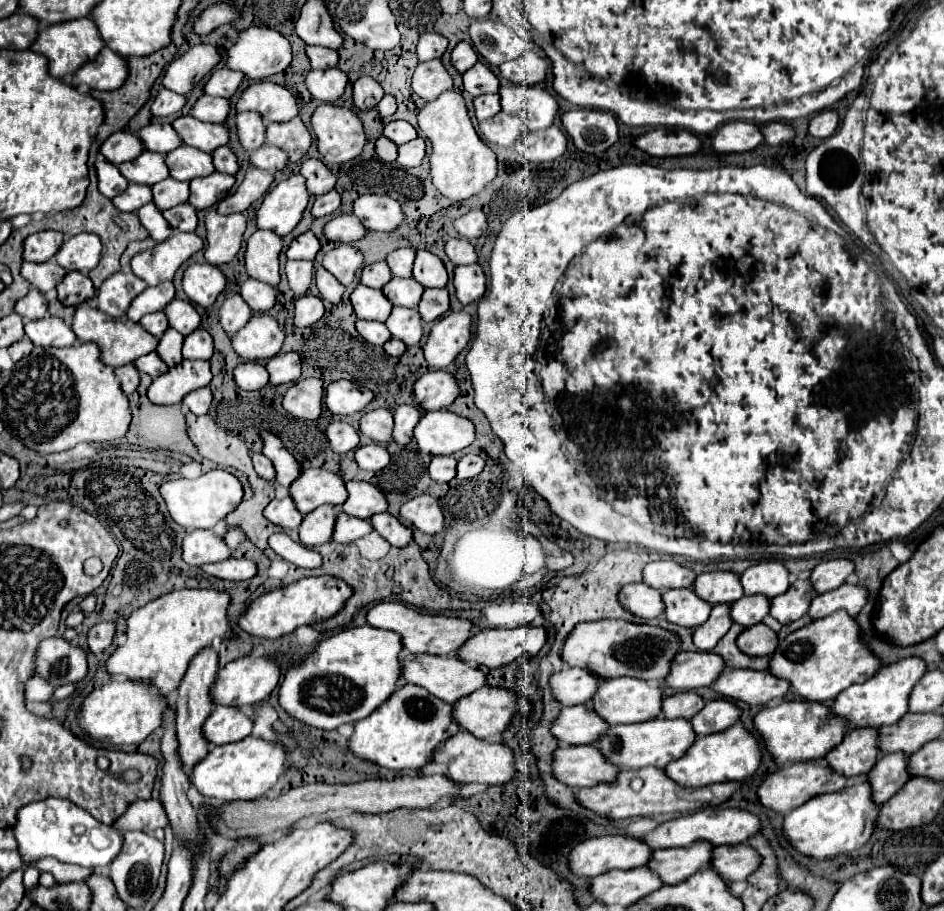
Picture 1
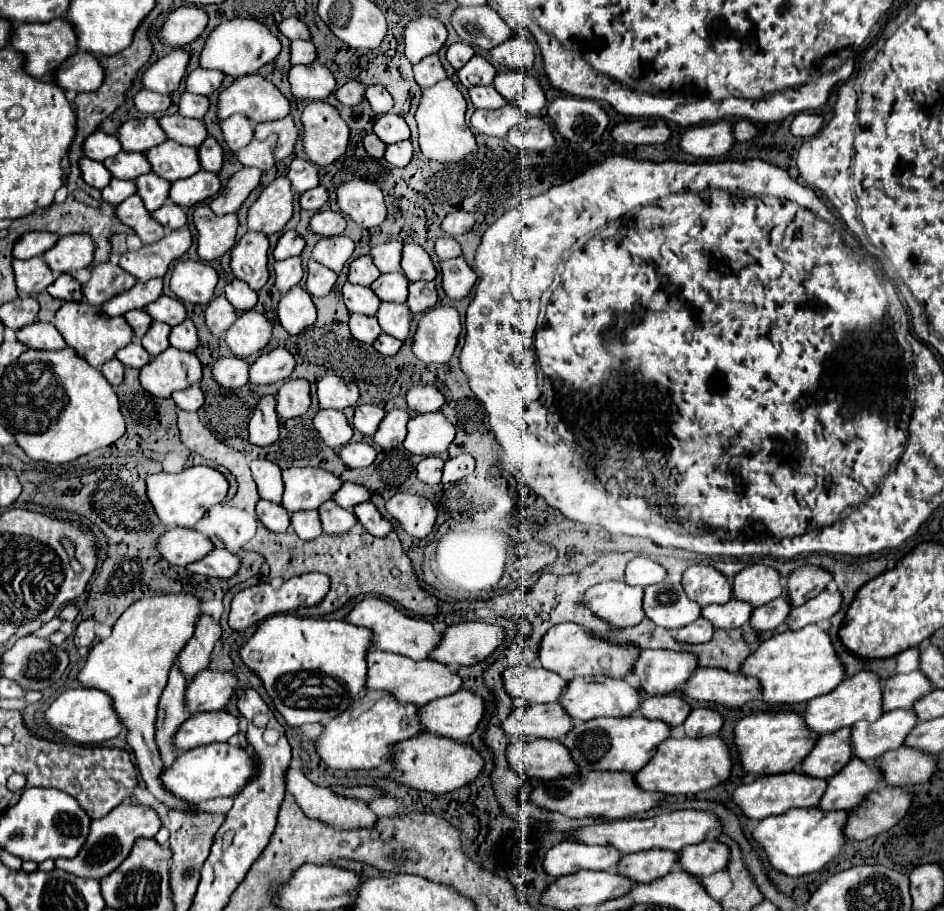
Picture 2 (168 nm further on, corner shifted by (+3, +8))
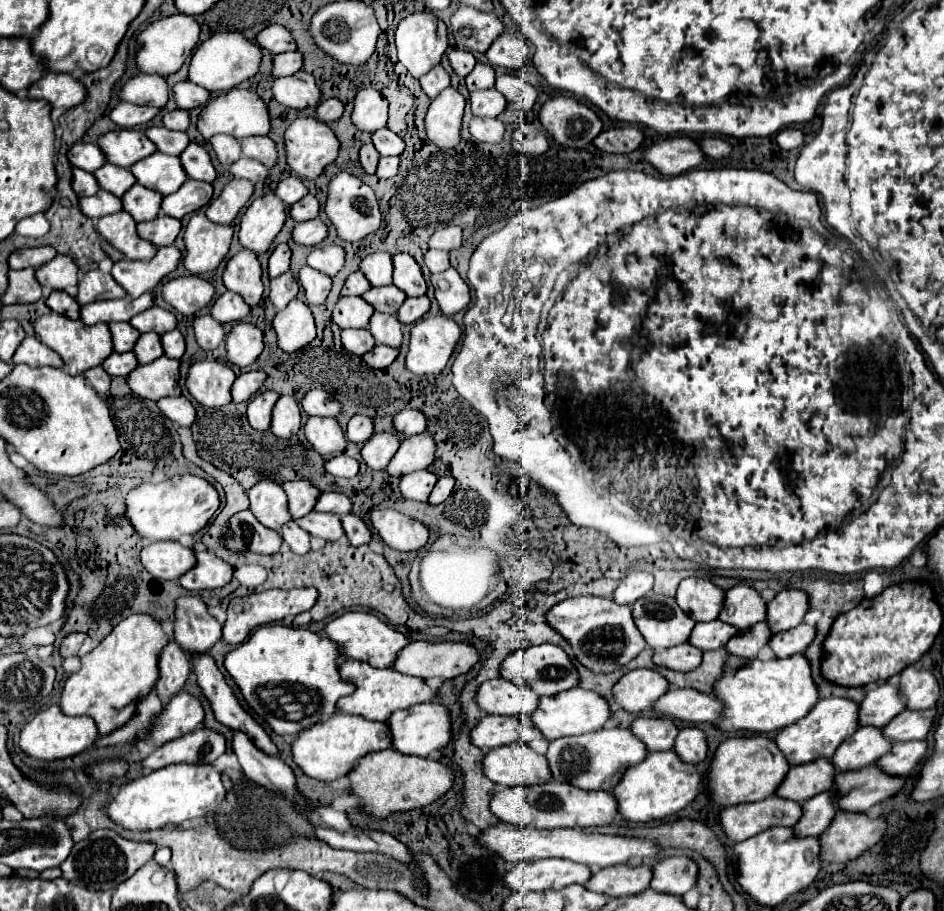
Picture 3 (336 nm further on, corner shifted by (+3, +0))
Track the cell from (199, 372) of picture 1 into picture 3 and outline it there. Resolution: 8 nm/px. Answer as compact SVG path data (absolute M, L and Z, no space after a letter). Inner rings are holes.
M163 355L149 365L139 365L129 373L127 383L143 399L159 401L161 397L179 397L179 361Z

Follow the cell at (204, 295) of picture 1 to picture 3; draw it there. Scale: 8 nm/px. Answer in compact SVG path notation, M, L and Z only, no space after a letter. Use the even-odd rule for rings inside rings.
M183 275L163 285L165 301L183 315L193 315L205 309L215 295L215 287L201 275Z

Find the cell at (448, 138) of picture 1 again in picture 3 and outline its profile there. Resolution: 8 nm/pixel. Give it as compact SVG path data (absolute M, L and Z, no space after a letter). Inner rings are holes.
M445 89L435 97L425 115L427 139L441 151L453 149L461 143L461 119L465 99L455 89Z

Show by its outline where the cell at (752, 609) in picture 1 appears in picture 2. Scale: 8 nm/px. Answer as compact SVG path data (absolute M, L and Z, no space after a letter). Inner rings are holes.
M731 599L725 605L703 607L701 617L707 619L715 629L733 629L733 627L745 627L751 611L753 609L745 607L743 603L735 603L735 599Z

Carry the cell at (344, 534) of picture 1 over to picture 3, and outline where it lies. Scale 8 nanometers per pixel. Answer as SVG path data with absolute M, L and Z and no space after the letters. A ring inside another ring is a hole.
M311 511L303 519L297 519L297 523L313 537L321 537L325 541L339 541L345 535L345 531L341 529L341 517L335 513Z

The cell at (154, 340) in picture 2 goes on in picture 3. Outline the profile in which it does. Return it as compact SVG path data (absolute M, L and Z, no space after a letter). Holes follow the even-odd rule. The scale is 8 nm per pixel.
M143 333L137 341L137 345L133 347L137 361L141 365L145 363L153 363L155 359L159 359L163 355L163 347L161 347L161 335L153 335L153 333Z

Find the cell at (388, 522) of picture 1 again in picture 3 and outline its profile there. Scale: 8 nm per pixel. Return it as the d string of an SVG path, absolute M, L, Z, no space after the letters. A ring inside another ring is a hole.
M349 513L349 515L343 515L341 517L341 523L343 523L343 529L351 541L351 545L365 545L373 539L373 533L369 531L367 523L363 521L361 515L355 515L355 513Z

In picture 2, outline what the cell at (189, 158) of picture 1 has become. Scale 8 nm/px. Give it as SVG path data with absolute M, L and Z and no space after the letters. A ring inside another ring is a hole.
M163 141L161 145L145 151L145 157L151 165L151 171L169 183L191 177L201 169L197 163L197 149L173 141Z

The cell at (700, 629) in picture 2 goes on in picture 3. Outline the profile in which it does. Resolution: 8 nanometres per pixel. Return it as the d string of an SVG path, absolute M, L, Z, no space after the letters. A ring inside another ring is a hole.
M689 641L681 643L679 647L669 647L669 649L657 649L655 651L655 665L665 665L675 671L693 671L701 663L703 651L699 647L693 647Z

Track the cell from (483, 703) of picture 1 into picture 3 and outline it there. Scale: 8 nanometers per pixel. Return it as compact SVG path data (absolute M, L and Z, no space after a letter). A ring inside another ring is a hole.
M421 703L403 711L395 711L389 719L389 727L393 733L393 747L405 755L429 757L433 751L441 751L451 741L453 721L449 709L441 703Z

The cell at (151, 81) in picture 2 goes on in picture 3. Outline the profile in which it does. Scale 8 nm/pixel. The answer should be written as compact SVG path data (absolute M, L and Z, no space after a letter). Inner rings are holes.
M137 75L121 89L121 99L135 105L165 107L169 101L169 85L163 75Z

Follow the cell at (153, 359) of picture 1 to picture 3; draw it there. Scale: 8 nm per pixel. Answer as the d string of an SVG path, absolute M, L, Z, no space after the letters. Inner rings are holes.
M113 353L103 361L103 367L111 377L117 377L117 375L127 377L129 371L139 367L139 363L133 353Z

